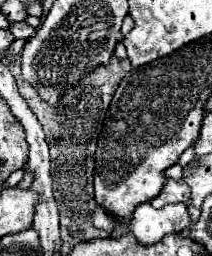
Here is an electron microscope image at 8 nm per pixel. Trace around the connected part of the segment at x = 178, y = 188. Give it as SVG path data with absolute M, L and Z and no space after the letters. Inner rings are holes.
M168 178L162 192L158 194L158 198L154 198L150 204L154 208L162 208L166 204L174 204L174 202L188 202L190 200L190 186L184 180L172 180Z

